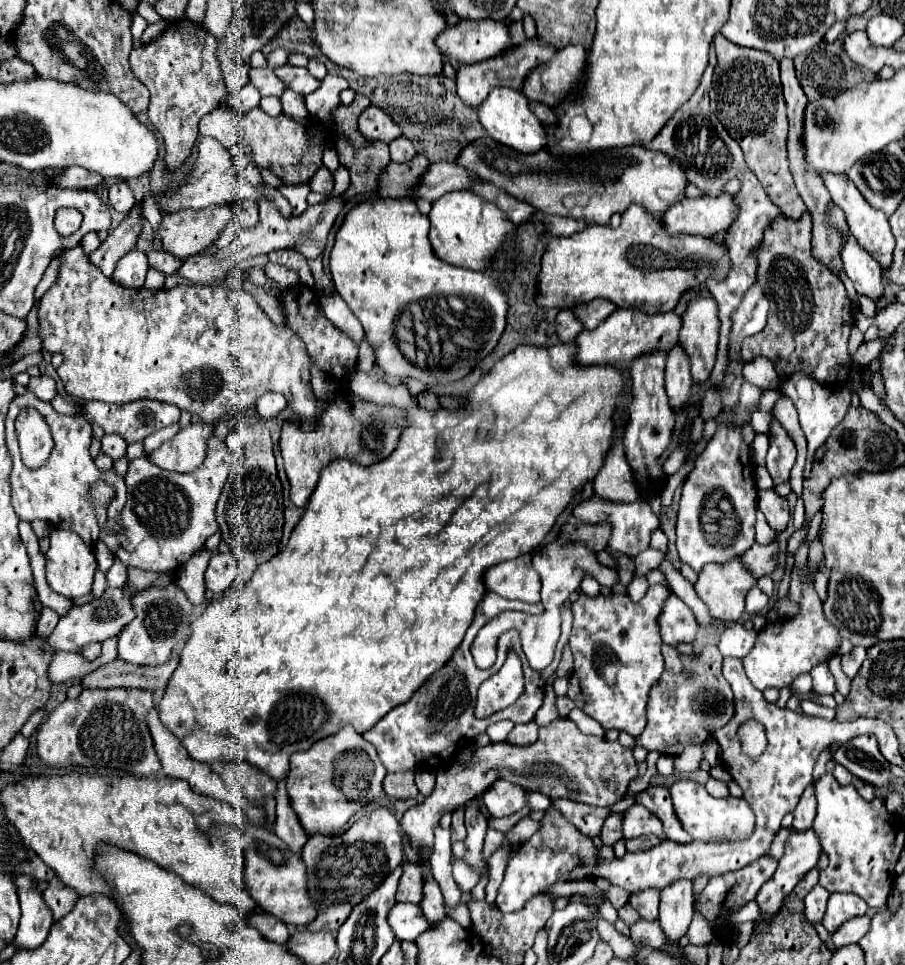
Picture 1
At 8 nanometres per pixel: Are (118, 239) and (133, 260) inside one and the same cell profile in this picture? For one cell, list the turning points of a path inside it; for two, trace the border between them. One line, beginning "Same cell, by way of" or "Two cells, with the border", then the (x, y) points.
Two cells, with the border (112, 278), (114, 269), (116, 268), (118, 261), (122, 257), (124, 257), (124, 255), (126, 255), (128, 251), (131, 251), (136, 246)

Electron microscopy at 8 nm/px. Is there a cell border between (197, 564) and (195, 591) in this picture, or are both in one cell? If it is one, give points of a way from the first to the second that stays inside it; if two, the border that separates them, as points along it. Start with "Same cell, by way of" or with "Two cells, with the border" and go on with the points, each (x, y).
Same cell, by way of (197, 578)

